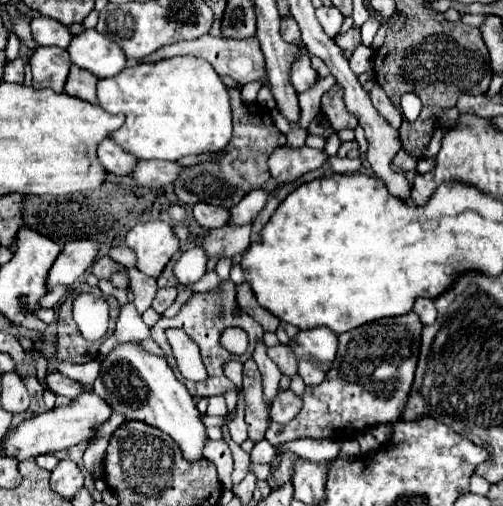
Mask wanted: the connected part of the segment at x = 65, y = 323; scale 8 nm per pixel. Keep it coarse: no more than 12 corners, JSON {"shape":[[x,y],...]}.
{"shape":[[79,283],[57,309],[57,357],[89,363],[99,357],[101,341],[83,339],[71,315],[79,293],[99,287]]}

